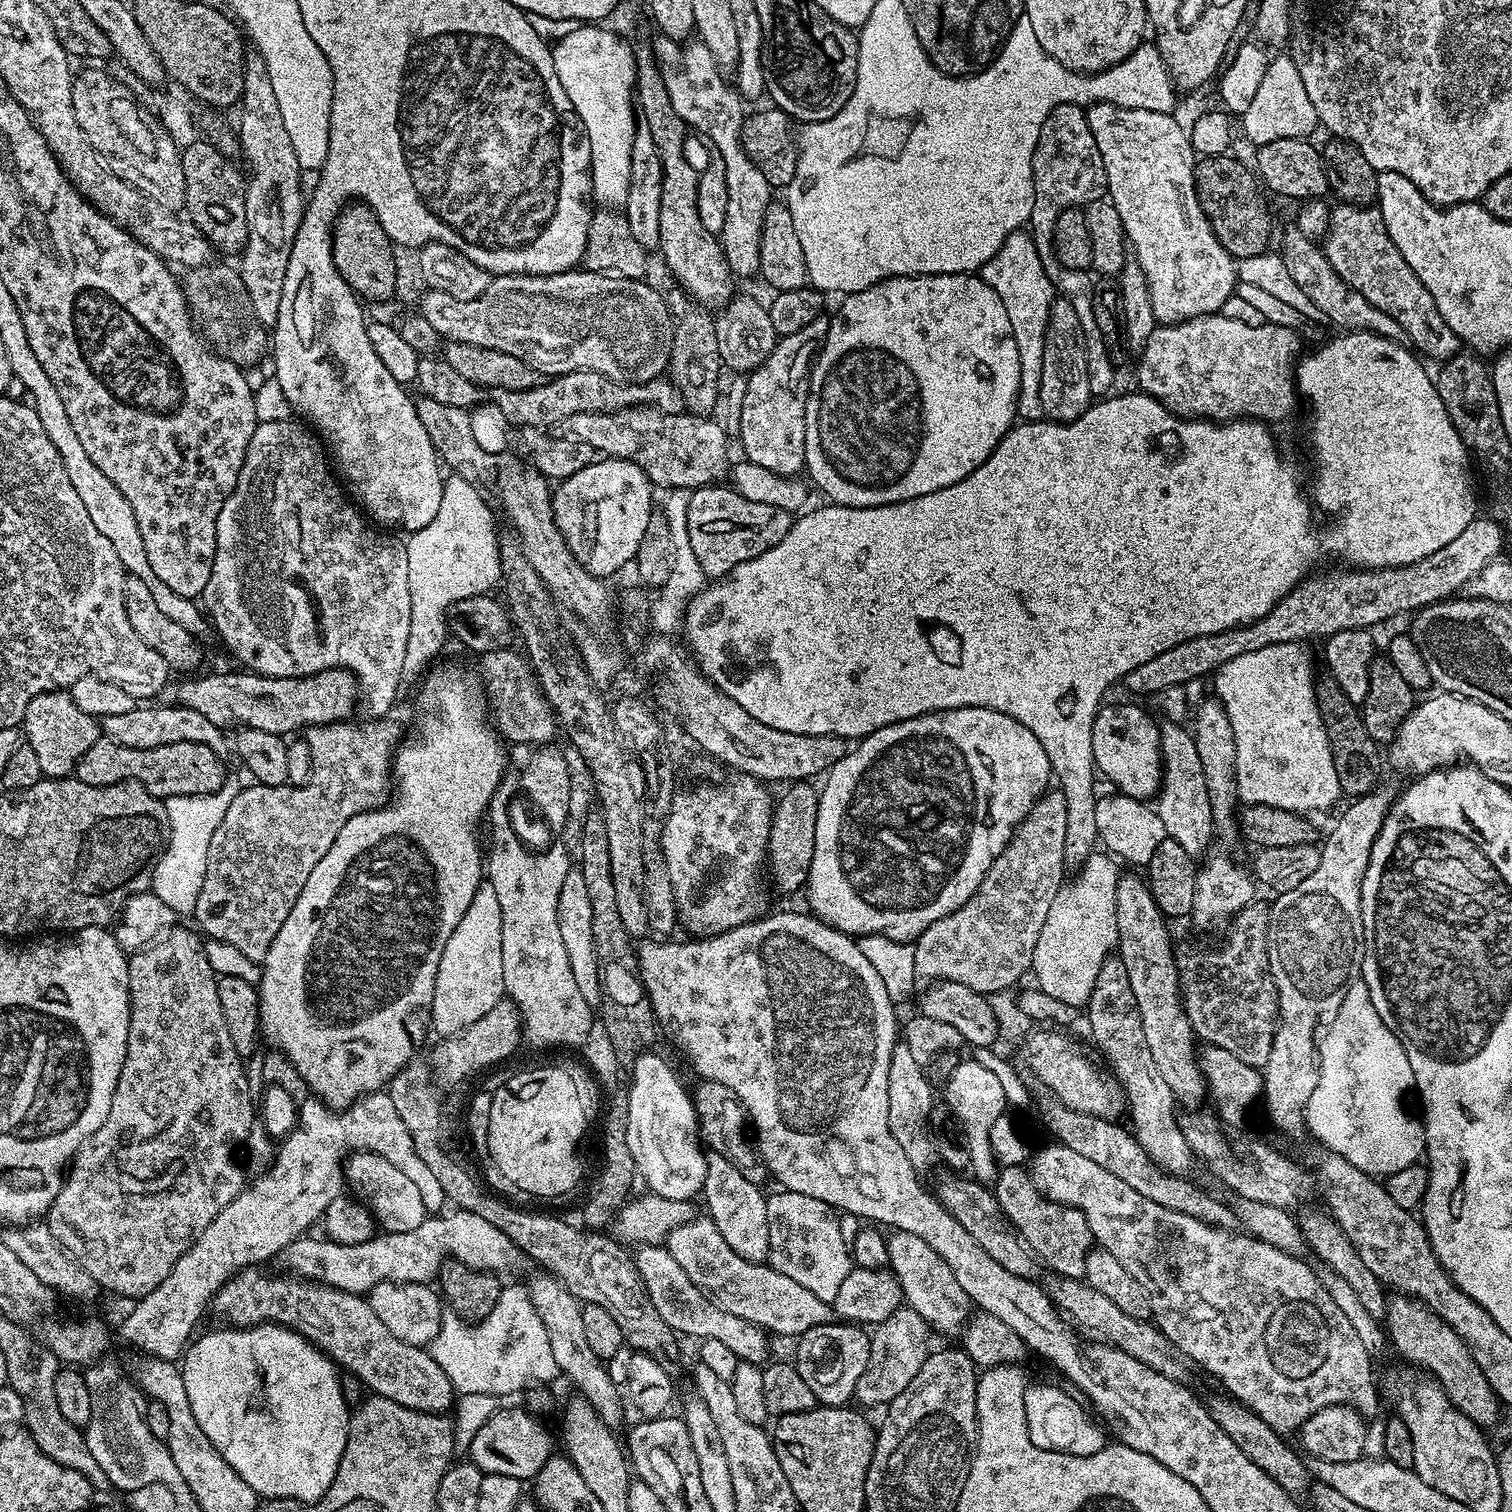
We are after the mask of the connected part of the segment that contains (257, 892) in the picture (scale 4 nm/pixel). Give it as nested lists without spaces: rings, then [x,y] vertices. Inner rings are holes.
[[[368,718],[365,724],[352,723],[317,724],[307,729],[306,739],[312,748],[312,777],[305,784],[266,786],[253,783],[252,788],[241,787],[234,802],[230,802],[222,822],[218,822],[218,830],[210,839],[205,881],[194,913],[195,927],[207,939],[230,942],[230,946],[242,950],[246,958],[263,962],[270,942],[278,938],[282,922],[286,922],[294,902],[298,902],[302,886],[306,886],[306,878],[310,878],[310,870],[322,862],[338,830],[342,830],[350,818],[385,803],[390,794],[390,761],[400,742],[400,728],[392,718]]]

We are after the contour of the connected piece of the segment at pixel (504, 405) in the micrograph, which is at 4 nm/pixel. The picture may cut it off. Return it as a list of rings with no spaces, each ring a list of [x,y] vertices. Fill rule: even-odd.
[[[565,372],[562,376],[553,376],[545,379],[533,388],[524,390],[490,388],[487,389],[486,400],[487,403],[496,406],[498,410],[502,410],[502,414],[508,420],[509,425],[516,426],[516,424],[520,424],[519,427],[521,429],[538,428],[548,430],[551,429],[551,424],[552,427],[559,426],[566,418],[570,418],[570,414],[617,412],[618,410],[626,410],[627,408],[653,408],[662,414],[679,416],[685,411],[680,389],[673,386],[671,379],[657,378],[655,380],[647,380],[641,384],[623,384],[617,380],[611,380],[602,374],[594,374],[593,372]]]

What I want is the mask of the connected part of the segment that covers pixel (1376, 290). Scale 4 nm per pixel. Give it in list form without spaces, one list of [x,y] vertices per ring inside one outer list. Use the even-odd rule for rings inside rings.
[[[1337,203],[1331,209],[1328,235],[1322,240],[1322,247],[1338,278],[1360,292],[1370,306],[1382,310],[1382,314],[1390,314],[1406,340],[1408,336],[1407,343],[1421,357],[1443,362],[1461,351],[1460,339],[1446,326],[1446,318],[1442,318],[1438,306],[1434,306],[1430,290],[1422,286],[1418,274],[1410,270],[1410,262],[1406,262],[1398,246],[1394,246],[1394,238],[1390,238],[1382,222],[1379,207]]]

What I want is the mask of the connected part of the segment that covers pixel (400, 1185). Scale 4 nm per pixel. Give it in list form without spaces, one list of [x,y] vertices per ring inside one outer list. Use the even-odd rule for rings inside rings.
[[[354,1152],[348,1157],[342,1168],[342,1176],[352,1189],[351,1195],[367,1206],[377,1225],[384,1232],[405,1232],[418,1230],[429,1215],[426,1206],[422,1206],[422,1194],[418,1194],[418,1186],[397,1170],[386,1158],[373,1152]]]

